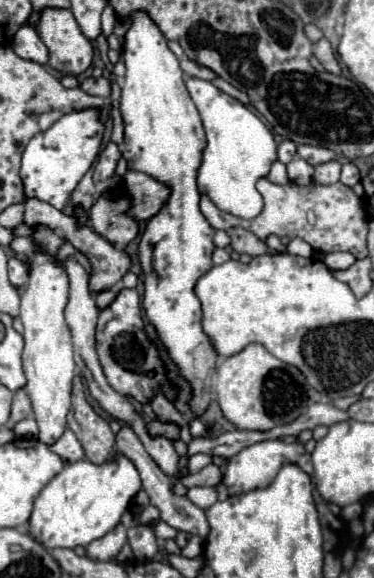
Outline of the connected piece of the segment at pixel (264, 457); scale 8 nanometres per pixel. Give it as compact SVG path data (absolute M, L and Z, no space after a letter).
M263 441L263 443L255 443L251 447L245 447L239 455L229 459L229 465L223 473L223 485L227 487L229 495L241 495L259 487L267 487L271 483L271 479L275 479L275 475L279 473L279 469L287 463L295 463L299 465L299 469L303 469L307 475L313 473L311 467L311 455L303 449L301 443L283 443L283 441Z

